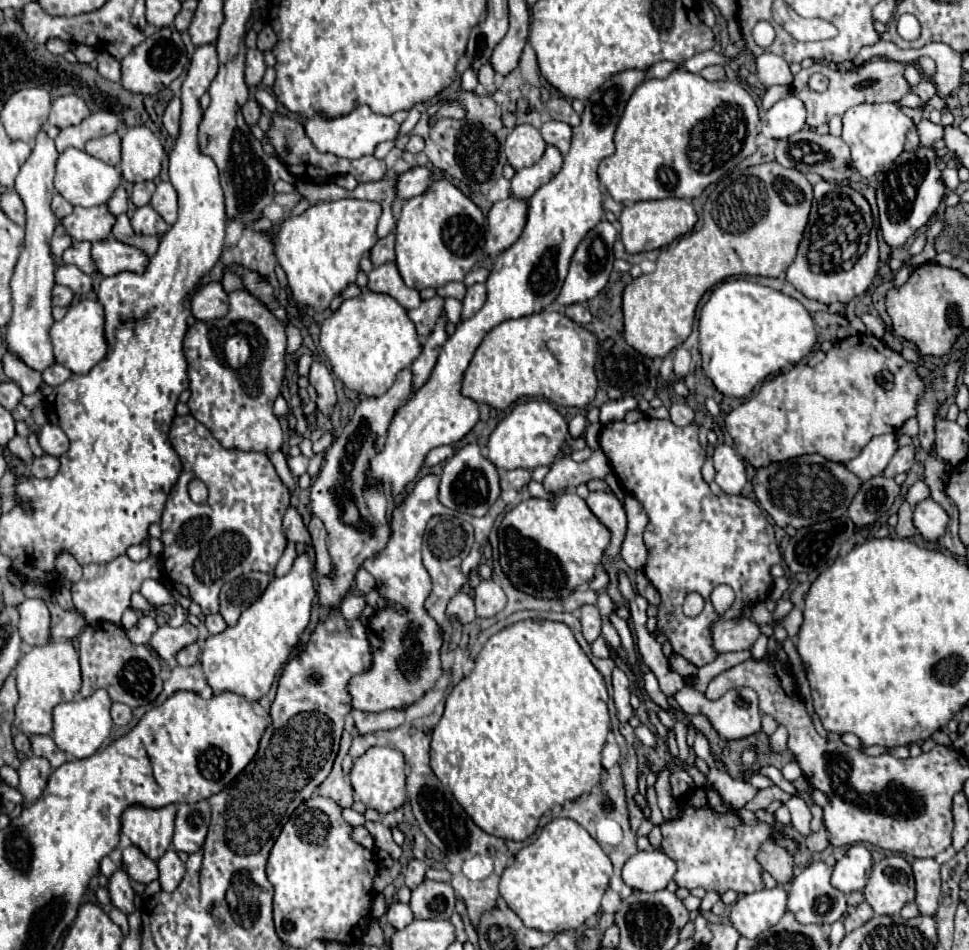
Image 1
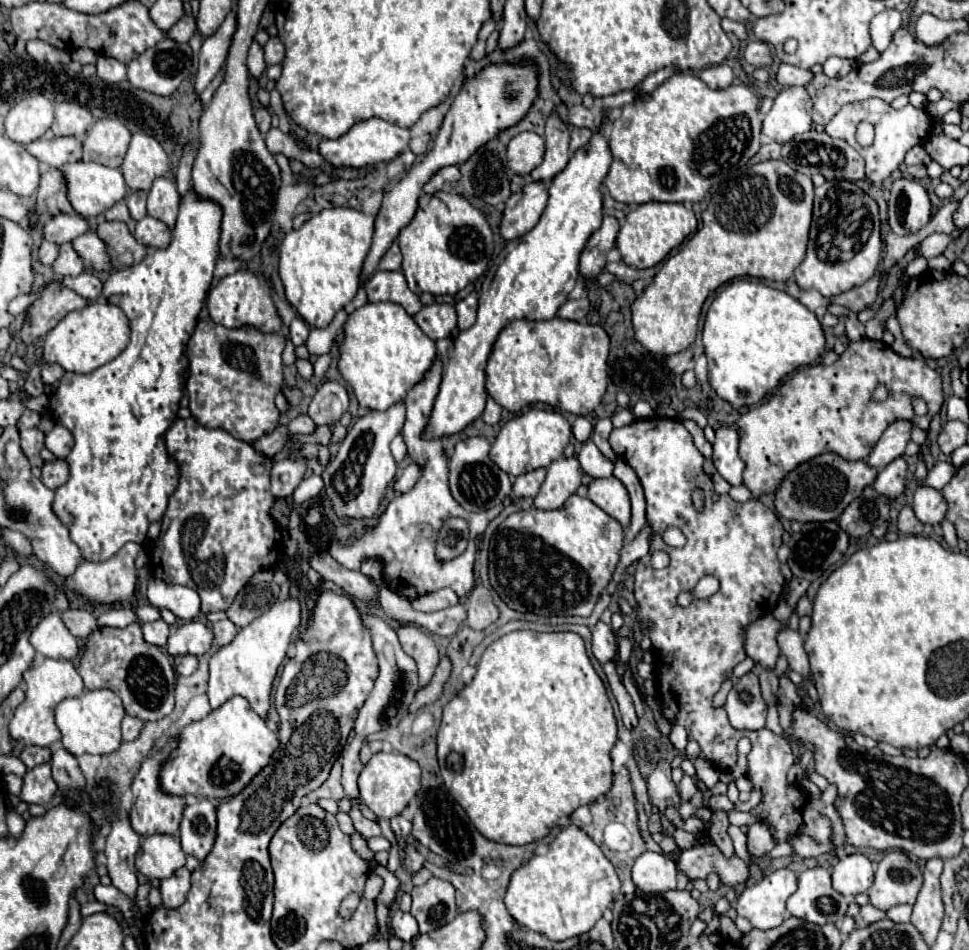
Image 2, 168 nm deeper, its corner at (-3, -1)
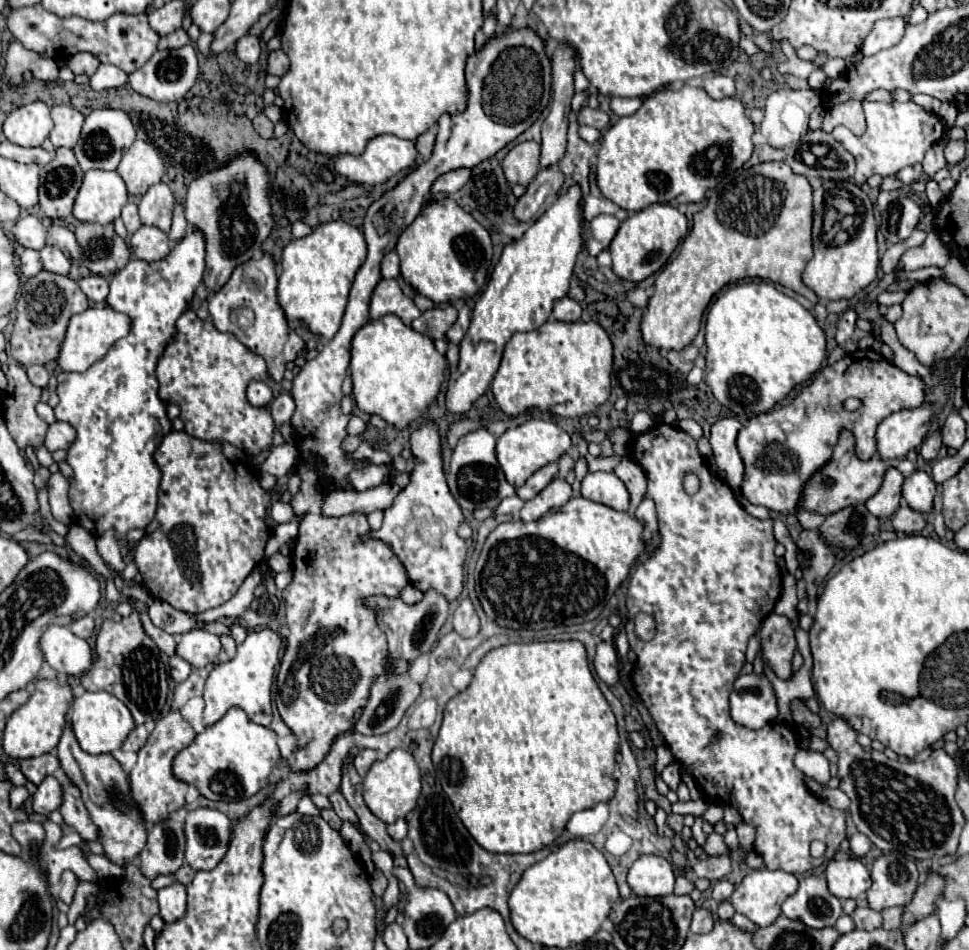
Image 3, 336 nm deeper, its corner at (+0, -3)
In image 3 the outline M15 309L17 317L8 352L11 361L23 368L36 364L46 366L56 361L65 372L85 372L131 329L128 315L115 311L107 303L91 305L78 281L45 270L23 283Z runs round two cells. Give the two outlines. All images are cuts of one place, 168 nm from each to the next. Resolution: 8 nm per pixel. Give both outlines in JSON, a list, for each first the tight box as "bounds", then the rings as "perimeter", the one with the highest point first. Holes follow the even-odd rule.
[{"bounds":[8,270,90,368],"perimeter":[[[42,270],[35,277],[28,278],[16,298],[17,317],[8,347],[11,361],[21,364],[23,368],[36,364],[46,366],[57,361],[69,320],[73,315],[83,313],[89,306],[90,301],[87,300],[78,281],[70,276]]]},{"bounds":[56,303,131,372],"perimeter":[[[107,303],[91,305],[83,313],[75,314],[69,320],[65,339],[56,363],[65,372],[85,372],[93,363],[105,357],[110,347],[118,339],[122,339],[129,334],[130,329],[131,319],[125,313],[115,311]]]}]

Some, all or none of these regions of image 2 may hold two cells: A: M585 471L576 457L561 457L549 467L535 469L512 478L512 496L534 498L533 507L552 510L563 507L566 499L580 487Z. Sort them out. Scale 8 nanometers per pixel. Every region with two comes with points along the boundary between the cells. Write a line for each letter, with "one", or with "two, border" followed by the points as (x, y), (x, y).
A: two, border (545, 467), (545, 475), (538, 492), (532, 497)

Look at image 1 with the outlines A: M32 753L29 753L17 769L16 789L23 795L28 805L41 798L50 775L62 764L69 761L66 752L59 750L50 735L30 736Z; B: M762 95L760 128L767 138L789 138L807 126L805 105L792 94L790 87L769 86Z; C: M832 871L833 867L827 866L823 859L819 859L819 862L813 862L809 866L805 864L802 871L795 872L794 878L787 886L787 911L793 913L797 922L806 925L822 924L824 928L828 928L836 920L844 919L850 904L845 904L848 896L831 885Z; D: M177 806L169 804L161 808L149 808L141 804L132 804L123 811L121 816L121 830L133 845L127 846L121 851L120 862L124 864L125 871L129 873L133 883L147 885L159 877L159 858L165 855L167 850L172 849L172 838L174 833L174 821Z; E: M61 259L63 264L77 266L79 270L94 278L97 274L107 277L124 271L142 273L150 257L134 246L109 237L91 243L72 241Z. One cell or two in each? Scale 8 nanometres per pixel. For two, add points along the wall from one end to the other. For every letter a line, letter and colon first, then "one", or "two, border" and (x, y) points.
A: two, border (32, 753), (43, 757), (50, 764), (53, 771)
B: two, border (791, 92), (775, 101), (763, 111)
C: one
D: two, border (133, 845), (136, 845), (145, 854), (157, 861)
E: two, border (90, 243), (91, 259), (99, 273)

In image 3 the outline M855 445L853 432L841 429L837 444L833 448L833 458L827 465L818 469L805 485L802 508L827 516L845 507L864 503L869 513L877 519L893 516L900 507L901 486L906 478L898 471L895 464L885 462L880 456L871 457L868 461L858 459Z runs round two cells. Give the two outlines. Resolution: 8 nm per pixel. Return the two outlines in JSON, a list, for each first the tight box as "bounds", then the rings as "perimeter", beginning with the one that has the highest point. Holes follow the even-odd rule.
[{"bounds":[802,429,889,516],"perimeter":[[[841,429],[837,444],[833,448],[833,458],[827,465],[818,469],[805,485],[802,508],[827,516],[851,505],[865,504],[879,491],[889,463],[881,459],[880,456],[871,457],[868,461],[858,459],[855,445],[856,440],[853,432]]]},{"bounds":[865,464,906,519],"perimeter":[[[889,464],[879,491],[865,503],[865,508],[871,515],[877,519],[893,516],[897,508],[900,507],[901,486],[904,479],[906,478],[898,471],[895,464]]]}]

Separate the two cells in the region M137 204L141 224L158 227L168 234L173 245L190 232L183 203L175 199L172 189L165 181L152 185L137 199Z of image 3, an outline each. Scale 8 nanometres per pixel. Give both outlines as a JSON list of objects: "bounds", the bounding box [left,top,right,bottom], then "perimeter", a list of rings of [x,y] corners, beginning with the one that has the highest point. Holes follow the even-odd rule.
[{"bounds":[137,181,177,234],"perimeter":[[[165,181],[152,185],[141,198],[137,199],[141,224],[158,227],[168,234],[177,202],[172,189]]]},{"bounds":[168,202,190,244],"perimeter":[[[177,202],[172,214],[172,225],[168,231],[168,237],[172,244],[177,244],[187,233],[190,232],[190,225],[187,224],[183,203]]]}]

